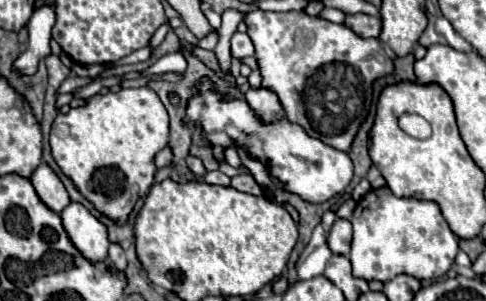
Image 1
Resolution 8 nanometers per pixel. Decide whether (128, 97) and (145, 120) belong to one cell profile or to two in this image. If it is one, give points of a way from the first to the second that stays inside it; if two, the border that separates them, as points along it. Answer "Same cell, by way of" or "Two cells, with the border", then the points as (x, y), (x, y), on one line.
Same cell, by way of (143, 111), (150, 115)

